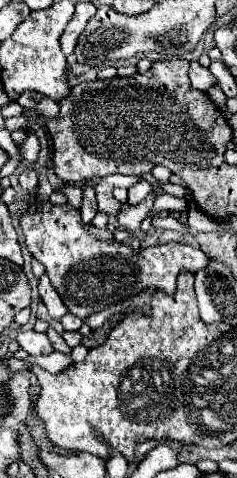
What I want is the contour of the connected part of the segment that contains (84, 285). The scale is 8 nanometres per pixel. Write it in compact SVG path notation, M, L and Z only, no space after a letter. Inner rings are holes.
M29 200L29 212L23 214L21 228L25 232L29 252L47 268L47 276L51 278L51 284L59 292L61 300L69 312L79 318L87 318L89 314L115 304L115 298L133 296L145 288L163 288L173 294L175 280L181 270L197 272L197 268L203 268L211 260L211 256L203 250L179 242L133 250L115 242L107 228L83 224L79 210L71 204L55 206L51 202L37 204L35 200Z

